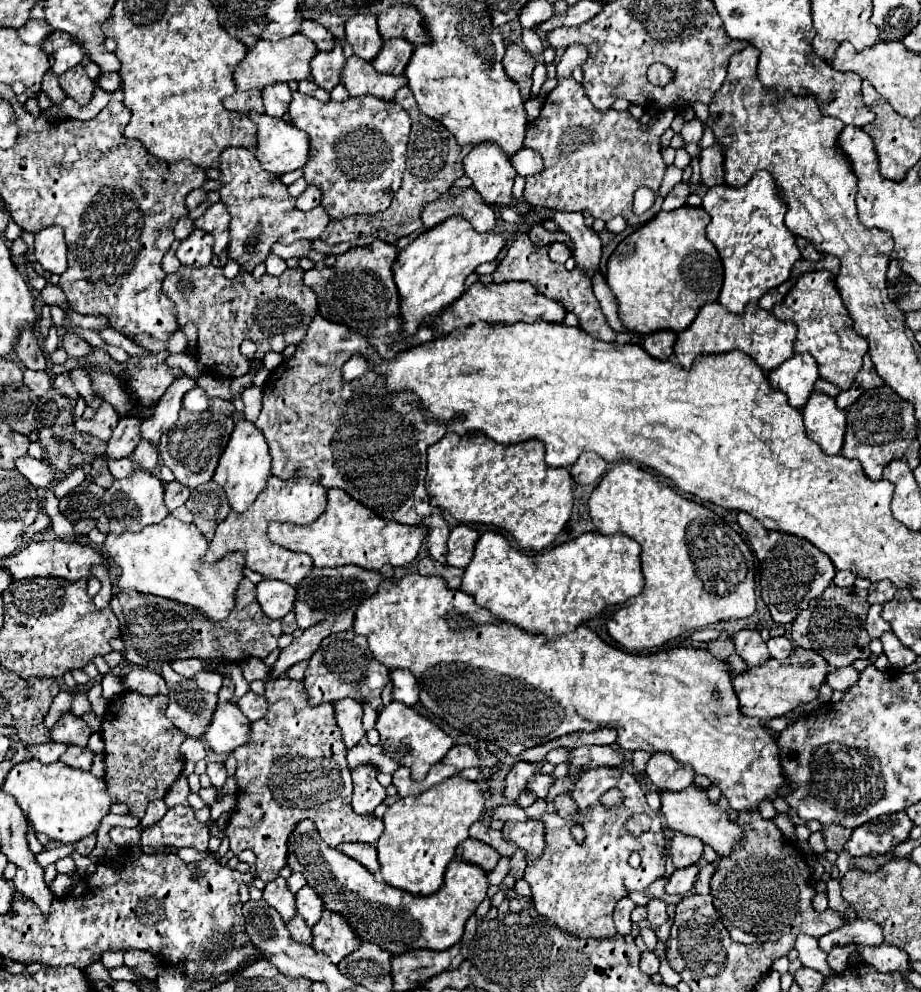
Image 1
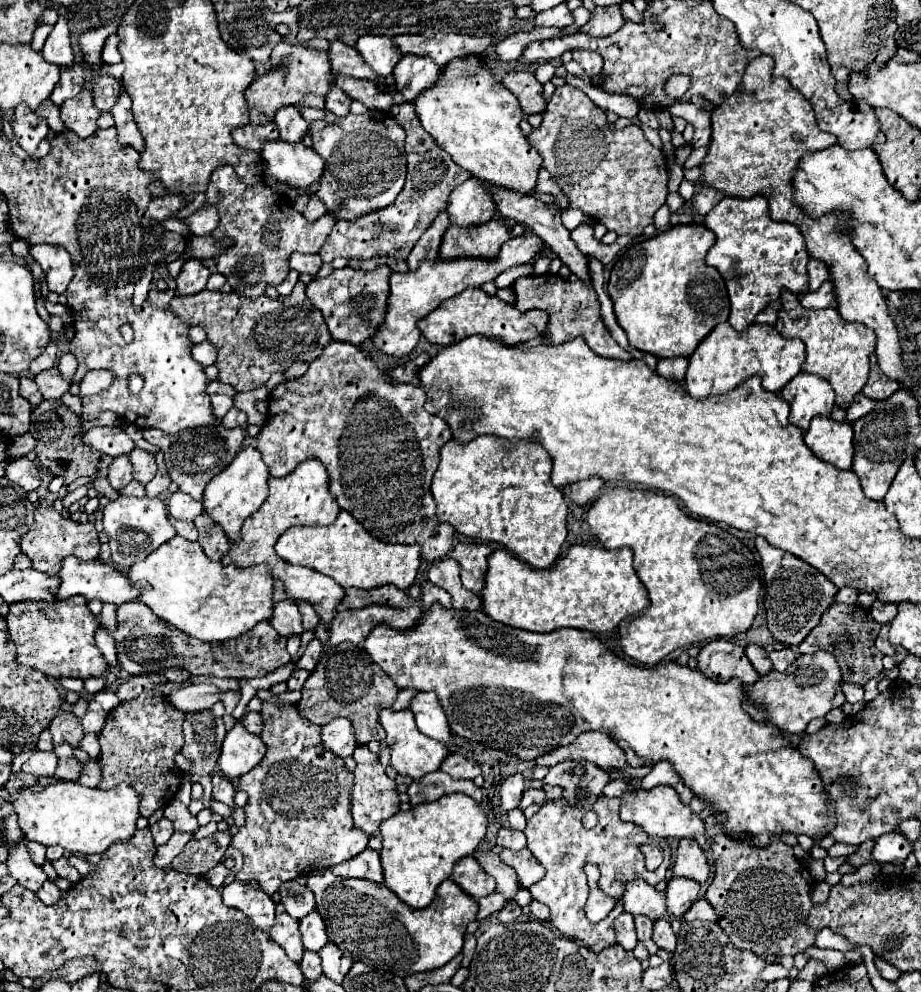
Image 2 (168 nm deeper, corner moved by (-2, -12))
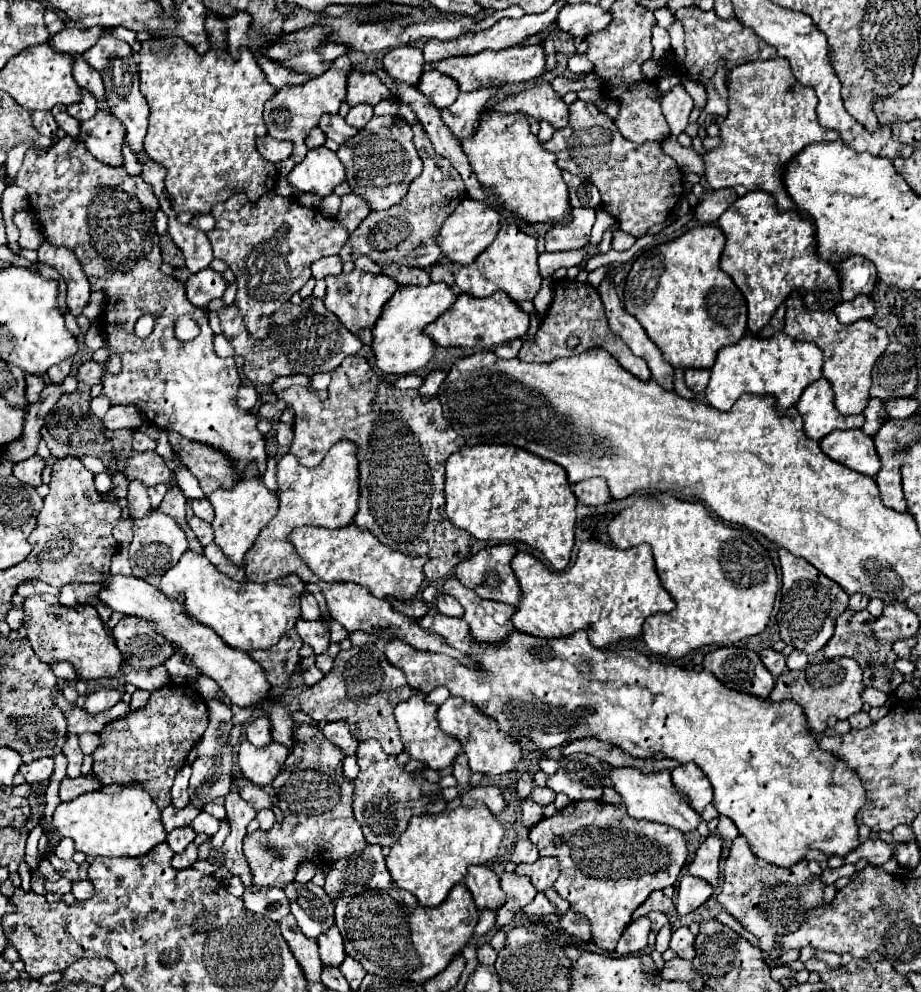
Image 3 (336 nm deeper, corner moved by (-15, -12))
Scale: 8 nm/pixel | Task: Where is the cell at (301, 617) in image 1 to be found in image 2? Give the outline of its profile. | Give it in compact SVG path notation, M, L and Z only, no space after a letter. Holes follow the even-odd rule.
M293 600L293 602L295 602L295 606L299 608L299 612L301 612L301 616L303 616L303 628L305 628L305 630L315 628L315 626L319 624L319 616L317 616L315 608L313 608L311 604L303 602L303 600Z

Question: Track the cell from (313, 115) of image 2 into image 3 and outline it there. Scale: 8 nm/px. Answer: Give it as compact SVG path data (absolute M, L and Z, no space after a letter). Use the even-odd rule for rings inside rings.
M324 114L324 116L320 118L320 124L318 124L318 126L320 126L322 132L324 132L328 138L332 138L336 144L346 142L352 134L358 132L358 130L354 130L352 126L348 126L346 120L344 120L340 114Z

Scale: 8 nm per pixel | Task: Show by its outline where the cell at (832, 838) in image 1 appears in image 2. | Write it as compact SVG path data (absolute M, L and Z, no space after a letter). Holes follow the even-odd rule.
M867 840L867 842L863 842L863 844L859 846L859 850L857 850L855 854L849 856L849 864L853 864L853 866L863 866L863 864L871 864L871 862L875 862L875 860L871 858L873 844L875 844L875 840Z

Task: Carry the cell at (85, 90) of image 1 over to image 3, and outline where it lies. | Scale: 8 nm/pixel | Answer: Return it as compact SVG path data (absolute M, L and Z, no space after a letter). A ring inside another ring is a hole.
M98 110L88 122L80 124L80 140L96 160L110 166L122 164L124 124L106 110Z

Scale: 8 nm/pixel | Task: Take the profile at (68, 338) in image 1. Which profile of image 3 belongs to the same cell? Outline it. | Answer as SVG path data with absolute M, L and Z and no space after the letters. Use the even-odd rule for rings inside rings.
M76 138L58 140L48 152L36 154L26 152L24 164L14 180L16 186L28 192L30 210L40 222L46 242L54 246L70 248L80 260L92 290L106 296L104 318L100 322L104 330L104 346L110 354L118 354L122 362L120 374L108 372L108 362L104 364L102 378L102 396L110 398L110 404L132 404L136 406L148 424L154 424L162 430L174 430L184 438L210 444L226 452L236 462L236 480L244 472L244 466L252 460L258 462L258 470L266 468L266 440L264 434L256 430L258 418L252 410L240 410L236 406L236 392L240 388L240 374L234 364L234 358L220 358L214 352L214 332L208 324L208 312L192 306L186 298L184 282L166 276L160 272L160 236L154 228L154 214L160 210L160 200L154 194L154 188L142 180L142 176L130 176L122 166L114 168L102 164L92 154L88 154L84 142ZM144 316L156 316L156 326L152 334L144 340L134 336L134 322ZM180 316L190 316L200 326L200 334L194 340L182 342L174 334L174 324Z

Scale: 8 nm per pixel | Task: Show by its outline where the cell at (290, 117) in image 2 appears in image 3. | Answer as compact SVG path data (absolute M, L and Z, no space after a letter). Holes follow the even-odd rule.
M316 126L316 130L310 130L310 134L308 134L308 138L306 138L306 146L308 148L318 148L318 146L324 146L324 142L326 142L326 136L324 136L324 132Z

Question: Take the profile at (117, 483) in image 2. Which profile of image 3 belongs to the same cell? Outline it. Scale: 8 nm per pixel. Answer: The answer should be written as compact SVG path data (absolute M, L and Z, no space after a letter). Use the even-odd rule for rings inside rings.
M130 480L130 486L128 486L128 510L134 518L142 518L146 516L152 506L150 506L150 500L148 500L148 492L146 492L146 486L142 482L136 482L136 480Z

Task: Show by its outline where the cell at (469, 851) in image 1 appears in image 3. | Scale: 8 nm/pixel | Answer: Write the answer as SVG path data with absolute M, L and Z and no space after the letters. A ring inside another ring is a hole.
M470 866L464 884L472 892L478 910L498 910L506 900L506 894L498 884L496 872L492 872L488 866Z

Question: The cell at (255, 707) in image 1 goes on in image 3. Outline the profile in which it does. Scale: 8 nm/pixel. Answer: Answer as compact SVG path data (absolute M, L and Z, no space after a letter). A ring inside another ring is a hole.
M260 716L252 722L248 722L246 728L244 728L244 734L254 746L266 746L268 742L272 742L272 722L270 722L270 718Z

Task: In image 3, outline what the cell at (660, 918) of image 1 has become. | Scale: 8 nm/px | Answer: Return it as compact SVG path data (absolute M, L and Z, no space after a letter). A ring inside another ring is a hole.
M680 926L672 932L670 950L674 950L680 958L686 960L694 958L694 934L688 930L688 926Z

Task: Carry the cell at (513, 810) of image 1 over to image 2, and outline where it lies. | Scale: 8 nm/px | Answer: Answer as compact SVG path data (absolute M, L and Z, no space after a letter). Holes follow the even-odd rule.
M501 828L497 836L497 846L509 848L509 850L523 850L525 848L525 834L511 830L511 828Z

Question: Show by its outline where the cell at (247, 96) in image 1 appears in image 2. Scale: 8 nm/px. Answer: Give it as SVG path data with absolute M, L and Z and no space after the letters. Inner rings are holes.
M271 122L271 126L243 126L239 130L233 130L233 142L243 148L261 154L265 142L275 142L279 140L279 130L277 124Z

